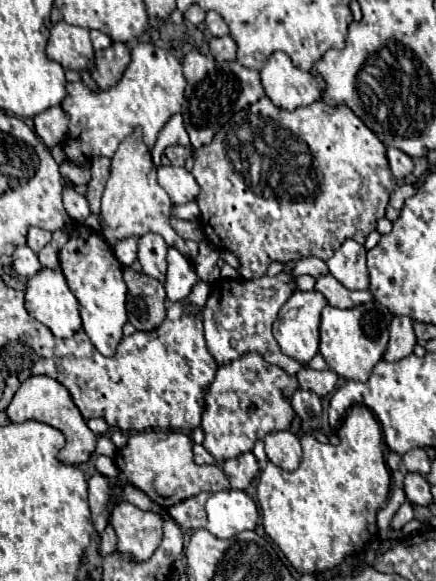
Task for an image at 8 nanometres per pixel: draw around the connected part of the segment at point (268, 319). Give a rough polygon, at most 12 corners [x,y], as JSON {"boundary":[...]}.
{"boundary":[[275,277],[217,279],[203,309],[219,365],[257,351],[295,375],[303,365],[271,329],[297,289]]}

